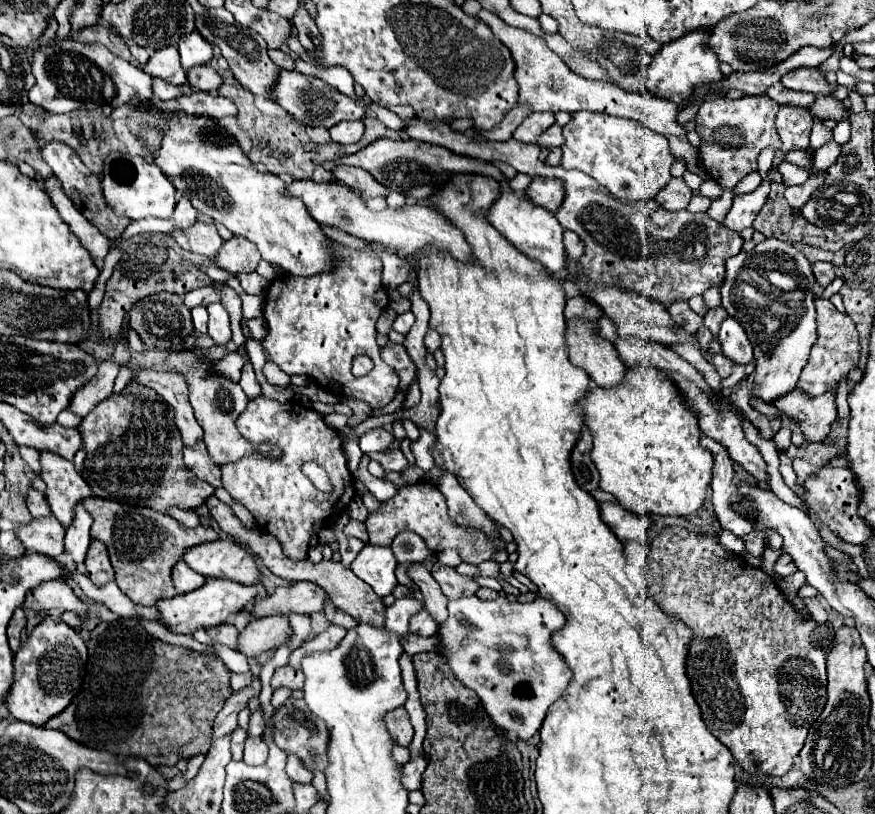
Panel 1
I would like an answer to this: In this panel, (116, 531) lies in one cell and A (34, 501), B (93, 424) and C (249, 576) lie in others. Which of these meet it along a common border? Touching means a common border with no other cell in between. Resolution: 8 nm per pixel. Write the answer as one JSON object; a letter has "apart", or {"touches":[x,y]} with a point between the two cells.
{"A":"apart","B":{"touches":[129,504]},"C":{"touches":[197,545]}}

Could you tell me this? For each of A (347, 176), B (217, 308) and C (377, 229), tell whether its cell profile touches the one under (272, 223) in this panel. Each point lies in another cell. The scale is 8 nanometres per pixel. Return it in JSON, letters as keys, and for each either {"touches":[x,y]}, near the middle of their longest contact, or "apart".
{"A":"apart","B":"apart","C":{"touches":[304,205]}}

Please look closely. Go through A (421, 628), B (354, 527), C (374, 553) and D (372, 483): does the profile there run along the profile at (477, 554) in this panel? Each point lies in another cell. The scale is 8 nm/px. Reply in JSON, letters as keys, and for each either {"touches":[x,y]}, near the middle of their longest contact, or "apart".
{"A":"apart","B":{"touches":[366,531]},"C":{"touches":[378,545]},"D":{"touches":[391,497]}}

